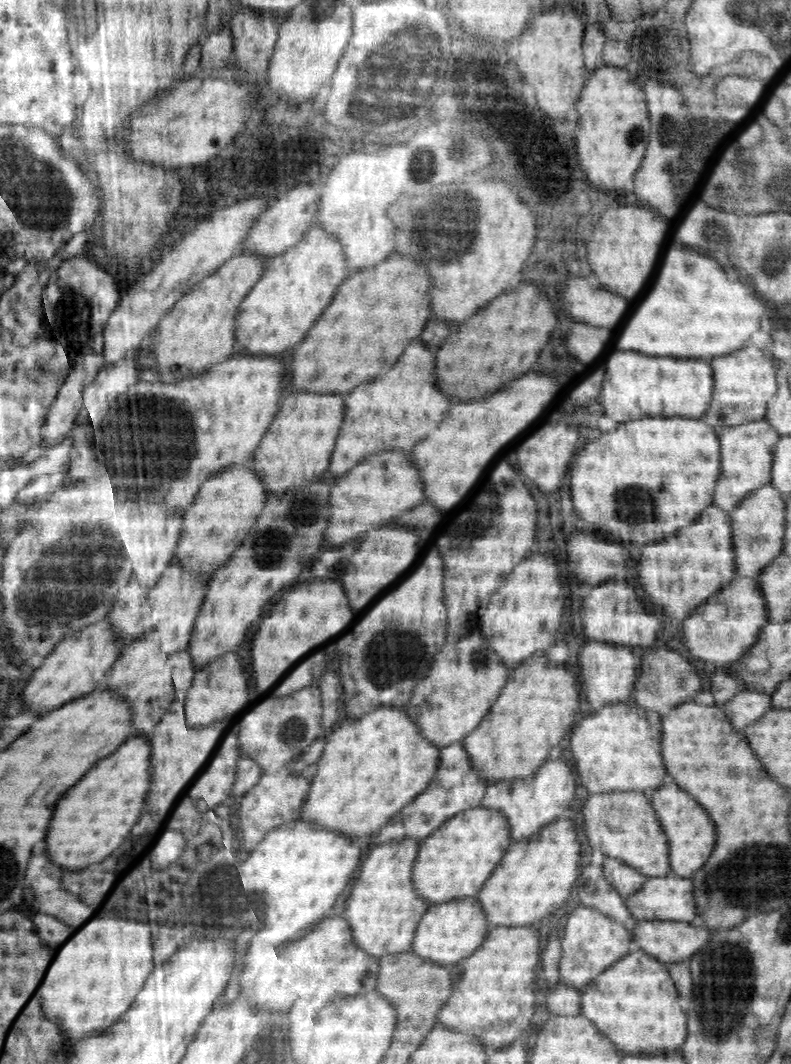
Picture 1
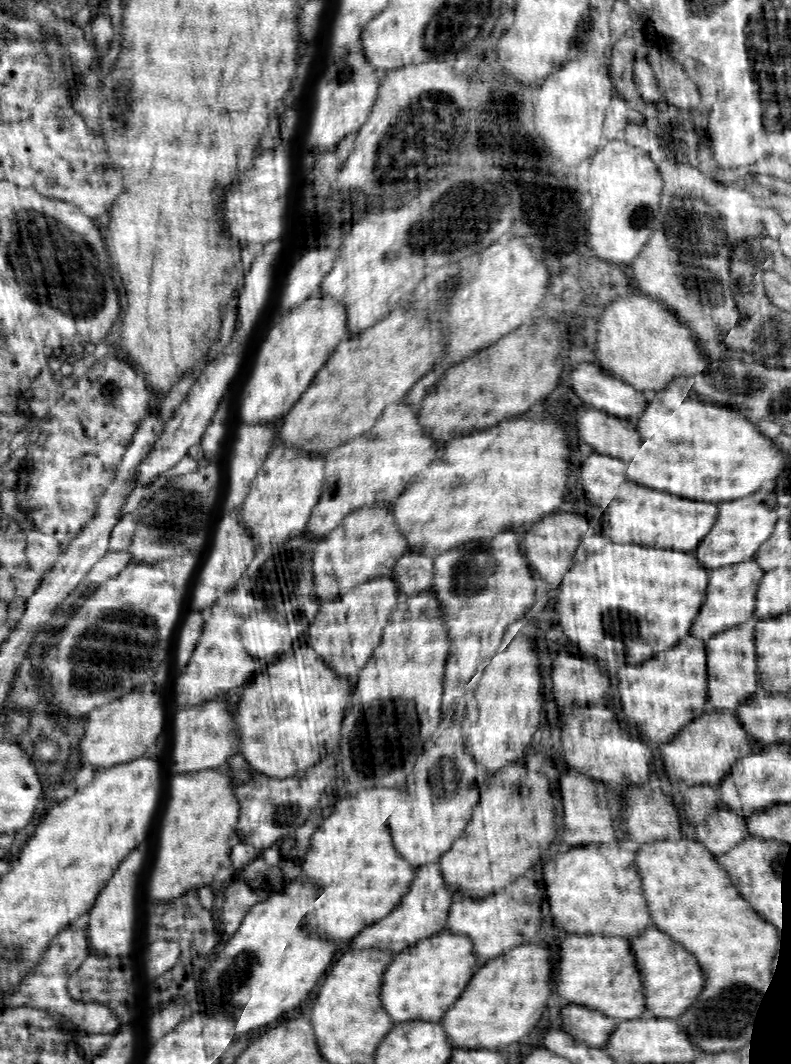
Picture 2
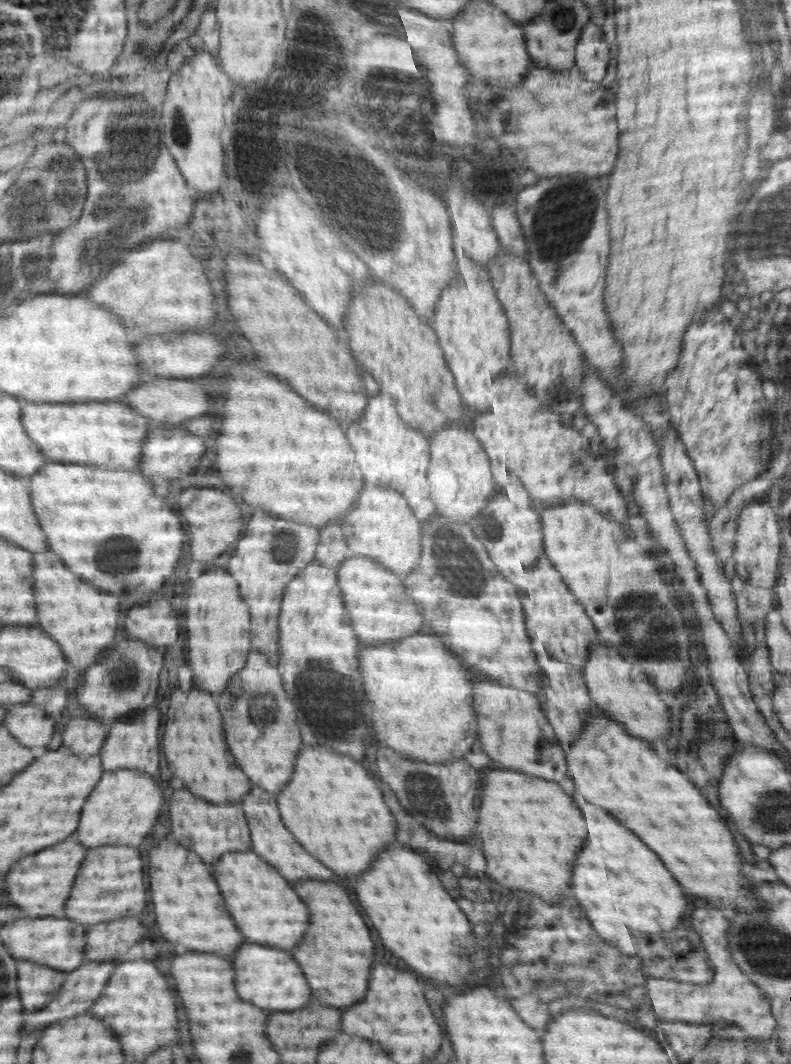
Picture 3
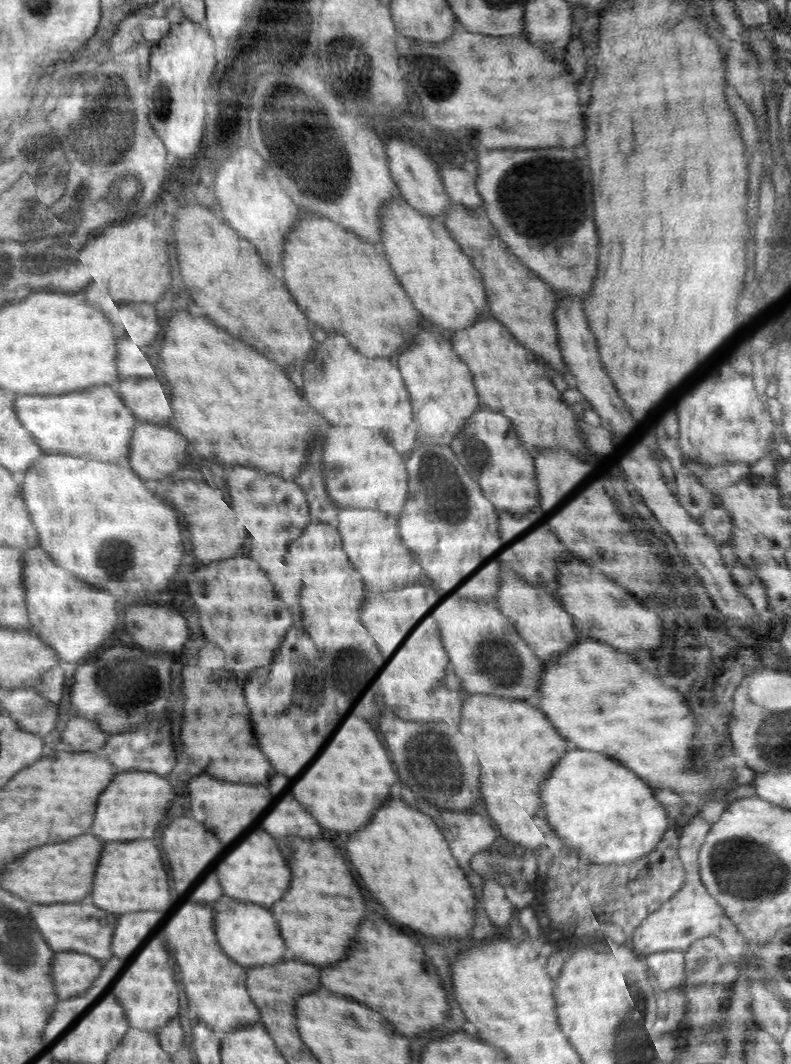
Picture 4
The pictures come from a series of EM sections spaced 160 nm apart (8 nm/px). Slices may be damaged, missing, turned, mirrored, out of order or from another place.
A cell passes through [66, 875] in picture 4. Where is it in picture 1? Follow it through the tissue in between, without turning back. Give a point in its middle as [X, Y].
[689, 835]

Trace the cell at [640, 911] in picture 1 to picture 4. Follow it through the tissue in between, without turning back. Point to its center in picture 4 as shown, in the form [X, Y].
[80, 927]

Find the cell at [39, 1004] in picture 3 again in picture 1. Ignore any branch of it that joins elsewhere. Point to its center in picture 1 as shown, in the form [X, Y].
[667, 941]

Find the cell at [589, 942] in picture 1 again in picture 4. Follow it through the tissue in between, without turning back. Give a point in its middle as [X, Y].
[140, 973]

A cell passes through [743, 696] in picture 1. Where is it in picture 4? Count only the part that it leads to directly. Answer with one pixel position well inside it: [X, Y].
[32, 712]

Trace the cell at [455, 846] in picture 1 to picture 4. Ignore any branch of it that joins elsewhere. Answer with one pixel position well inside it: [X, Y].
[252, 869]

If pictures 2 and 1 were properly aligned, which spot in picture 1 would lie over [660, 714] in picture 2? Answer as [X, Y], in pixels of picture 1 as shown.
[699, 593]

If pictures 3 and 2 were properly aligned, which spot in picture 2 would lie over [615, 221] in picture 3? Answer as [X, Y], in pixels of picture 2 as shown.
[230, 278]

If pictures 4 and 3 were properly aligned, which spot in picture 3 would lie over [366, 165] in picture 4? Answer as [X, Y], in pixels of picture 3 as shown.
[412, 214]

